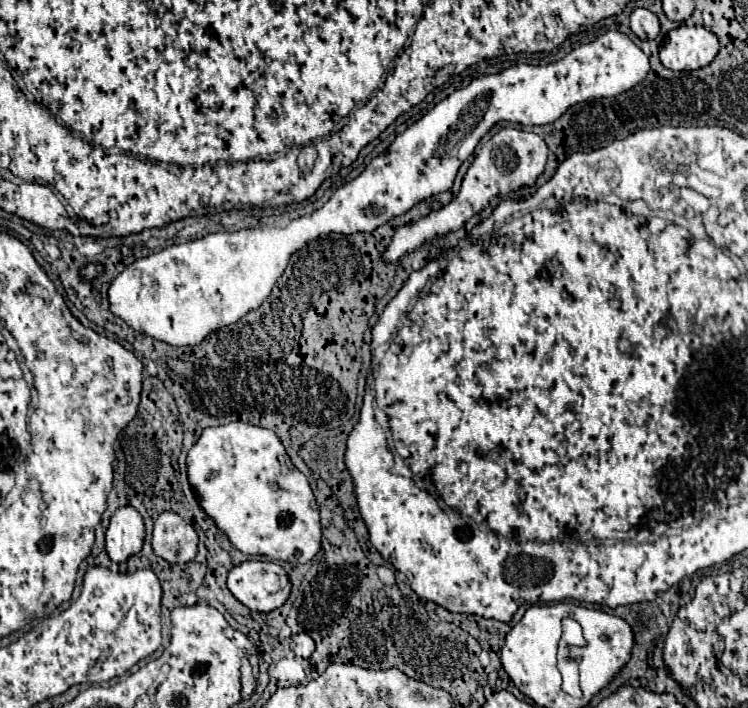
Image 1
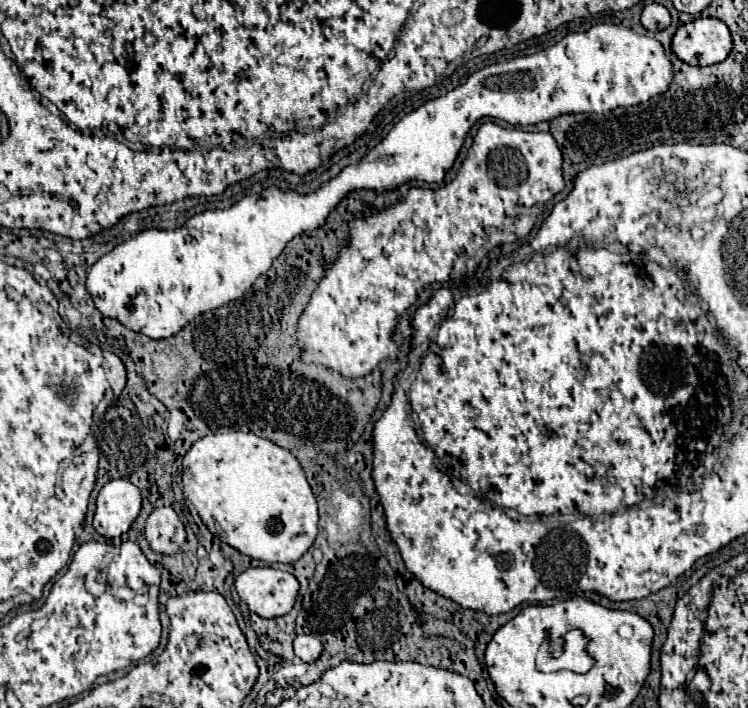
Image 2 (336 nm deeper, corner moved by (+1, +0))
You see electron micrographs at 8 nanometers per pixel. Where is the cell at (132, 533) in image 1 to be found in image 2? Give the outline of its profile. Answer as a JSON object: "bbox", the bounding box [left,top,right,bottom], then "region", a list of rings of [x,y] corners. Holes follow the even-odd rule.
{"bbox":[93,479,141,539],"region":[[[113,479],[97,495],[93,527],[107,539],[119,539],[141,511],[141,493],[127,479]]]}

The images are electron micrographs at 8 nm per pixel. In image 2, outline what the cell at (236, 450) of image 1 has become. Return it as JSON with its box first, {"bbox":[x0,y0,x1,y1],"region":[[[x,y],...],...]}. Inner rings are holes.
{"bbox":[183,433,317,563],"region":[[[253,433],[201,437],[183,457],[183,493],[223,543],[265,563],[293,563],[317,537],[317,501],[293,453]]]}

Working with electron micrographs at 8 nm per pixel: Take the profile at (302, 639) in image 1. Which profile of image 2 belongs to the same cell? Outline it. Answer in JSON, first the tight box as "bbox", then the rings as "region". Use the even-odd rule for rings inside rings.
{"bbox":[295,635,323,663],"region":[[[297,635],[295,637],[295,655],[301,657],[305,663],[311,663],[315,659],[319,659],[323,645],[319,639],[315,639],[313,635]]]}

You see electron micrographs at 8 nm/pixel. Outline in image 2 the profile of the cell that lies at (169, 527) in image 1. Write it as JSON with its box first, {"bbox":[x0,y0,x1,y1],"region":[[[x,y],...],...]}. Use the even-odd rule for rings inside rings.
{"bbox":[145,507,185,555],"region":[[[171,507],[155,509],[145,525],[145,537],[153,551],[175,555],[185,543],[185,527]]]}

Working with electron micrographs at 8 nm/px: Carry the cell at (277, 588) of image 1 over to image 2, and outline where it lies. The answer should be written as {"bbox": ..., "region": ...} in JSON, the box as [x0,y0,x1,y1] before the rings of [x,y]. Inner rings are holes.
{"bbox":[235,567,299,619],"region":[[[257,567],[241,573],[235,579],[241,601],[259,617],[277,619],[287,615],[299,593],[299,581],[281,569]]]}

